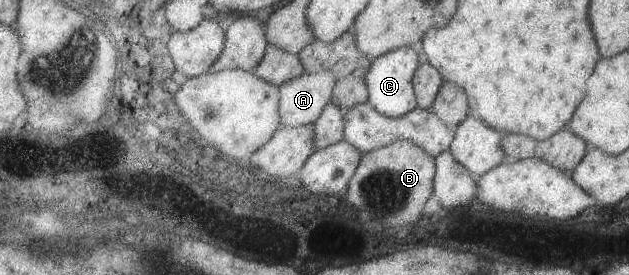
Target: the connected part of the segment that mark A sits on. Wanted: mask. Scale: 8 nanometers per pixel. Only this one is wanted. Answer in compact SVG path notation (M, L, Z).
M322 71L318 74L304 73L300 78L289 80L280 86L281 90L281 126L298 128L306 125L313 125L321 116L322 112L331 102L336 88L336 75L330 71Z

